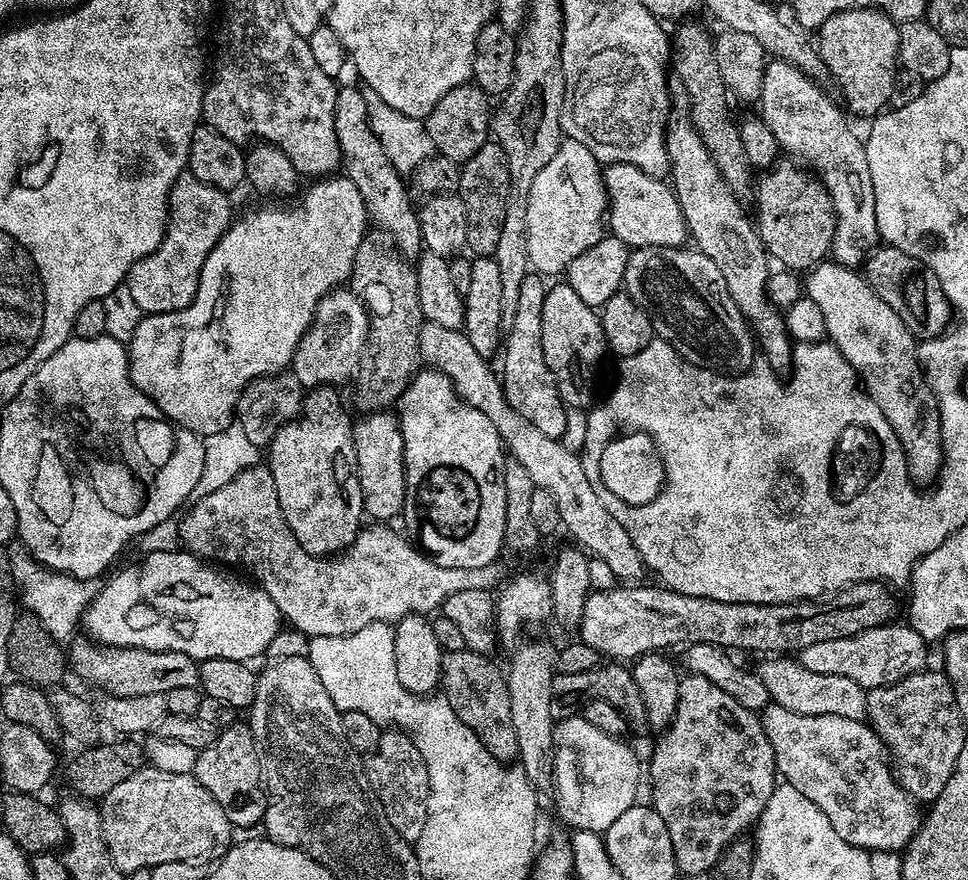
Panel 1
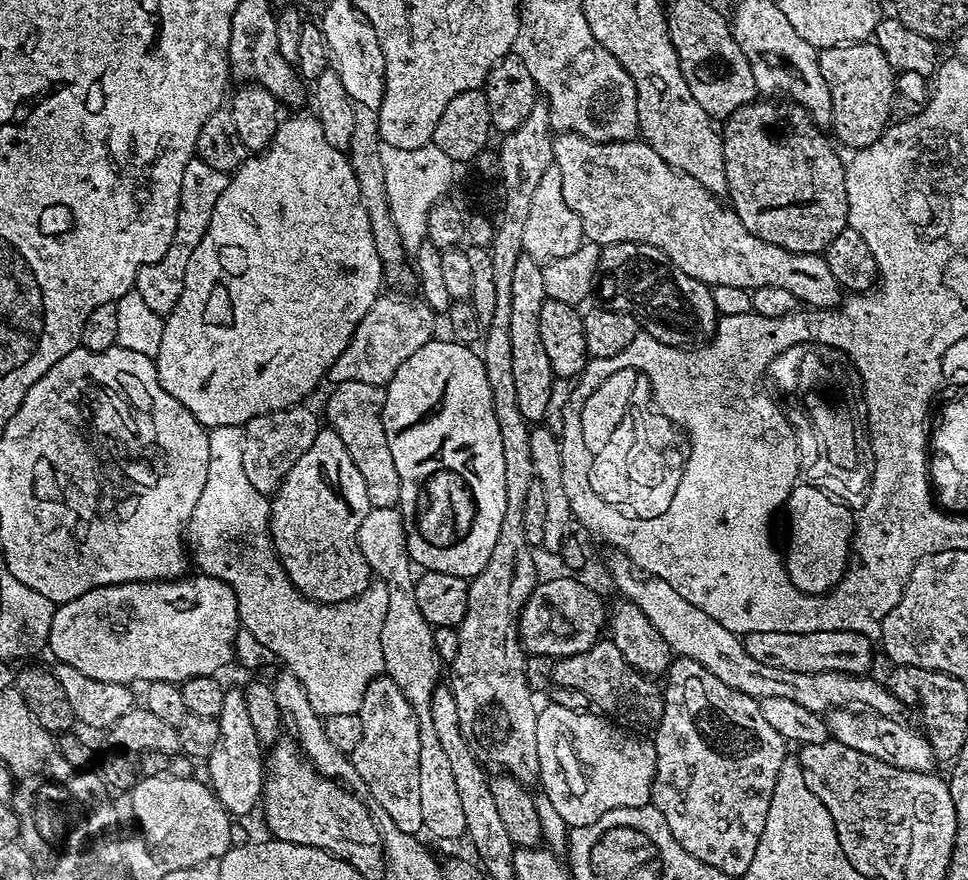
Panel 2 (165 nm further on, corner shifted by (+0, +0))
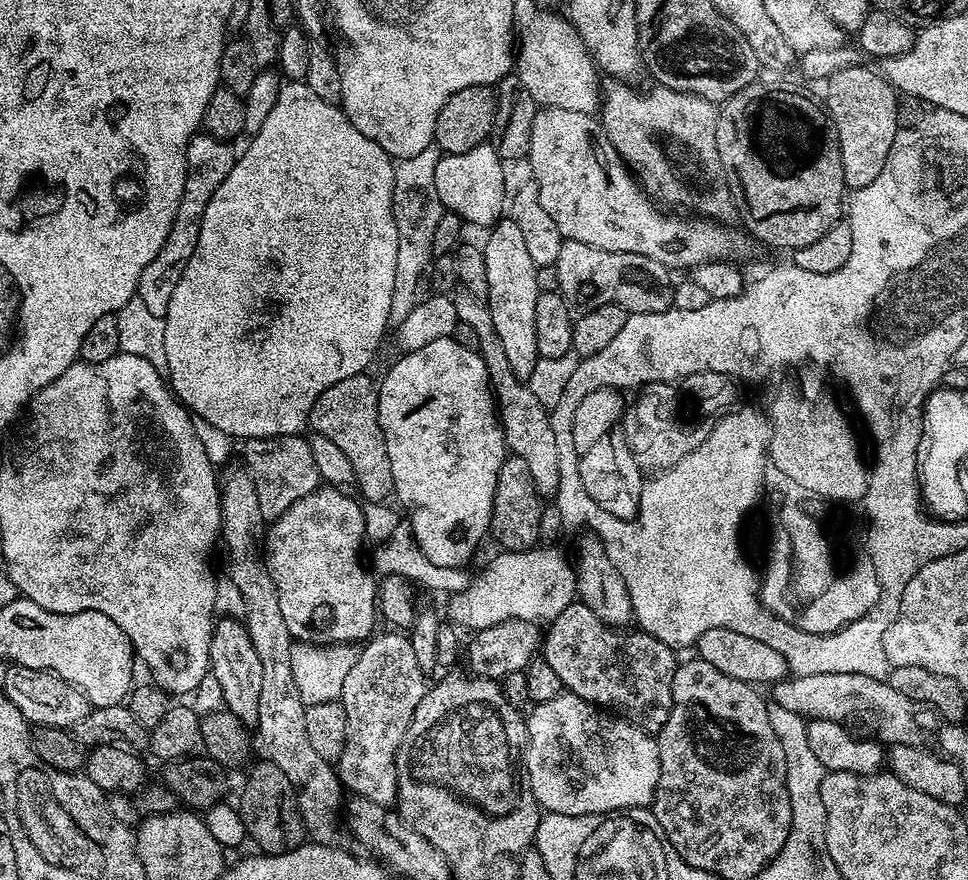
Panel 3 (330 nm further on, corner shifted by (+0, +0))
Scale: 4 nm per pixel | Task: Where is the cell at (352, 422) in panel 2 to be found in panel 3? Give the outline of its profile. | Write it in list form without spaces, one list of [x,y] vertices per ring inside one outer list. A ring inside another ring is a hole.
[[[361,374],[334,382],[309,410],[308,424],[311,431],[330,438],[346,454],[353,466],[355,487],[360,487],[359,495],[367,502],[383,504],[389,499],[387,496],[393,495],[394,473],[390,470],[390,454],[386,454],[386,438],[378,422],[378,384],[370,377]]]

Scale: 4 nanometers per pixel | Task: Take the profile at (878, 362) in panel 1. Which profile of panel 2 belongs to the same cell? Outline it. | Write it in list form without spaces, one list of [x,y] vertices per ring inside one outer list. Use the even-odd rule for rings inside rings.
[[[561,132],[552,138],[552,162],[558,174],[562,174],[562,198],[566,198],[566,206],[582,218],[582,230],[591,243],[601,246],[618,242],[649,244],[659,250],[667,263],[682,270],[682,274],[690,274],[690,278],[698,278],[698,282],[709,286],[738,286],[749,290],[778,286],[790,290],[800,302],[816,310],[835,309],[841,303],[842,289],[830,272],[830,266],[826,266],[823,255],[791,252],[774,246],[774,242],[762,242],[762,238],[750,234],[750,230],[742,226],[738,214],[727,203],[707,192],[694,178],[670,167],[639,138],[594,142],[573,132]]]

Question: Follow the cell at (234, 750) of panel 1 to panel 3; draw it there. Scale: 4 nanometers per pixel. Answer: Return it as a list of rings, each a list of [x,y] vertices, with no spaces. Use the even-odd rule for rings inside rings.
[[[219,617],[213,625],[210,673],[222,688],[225,709],[246,726],[254,726],[258,718],[259,695],[262,694],[263,667],[246,629],[235,617]]]

